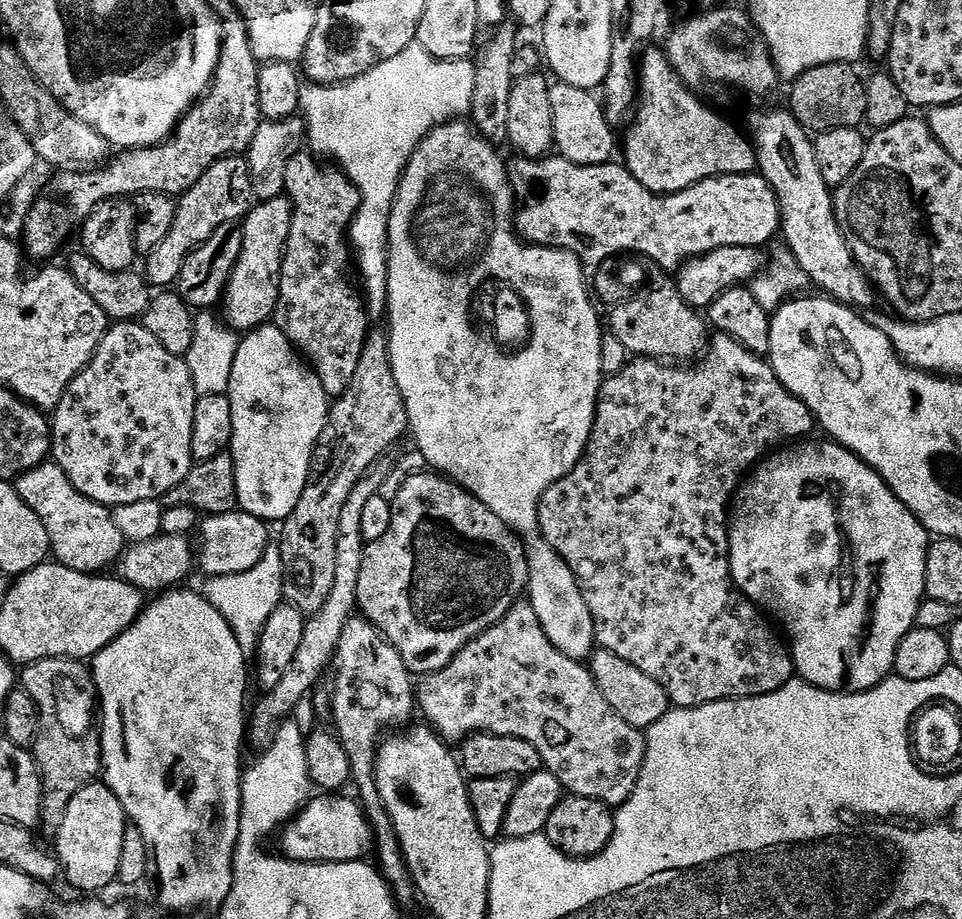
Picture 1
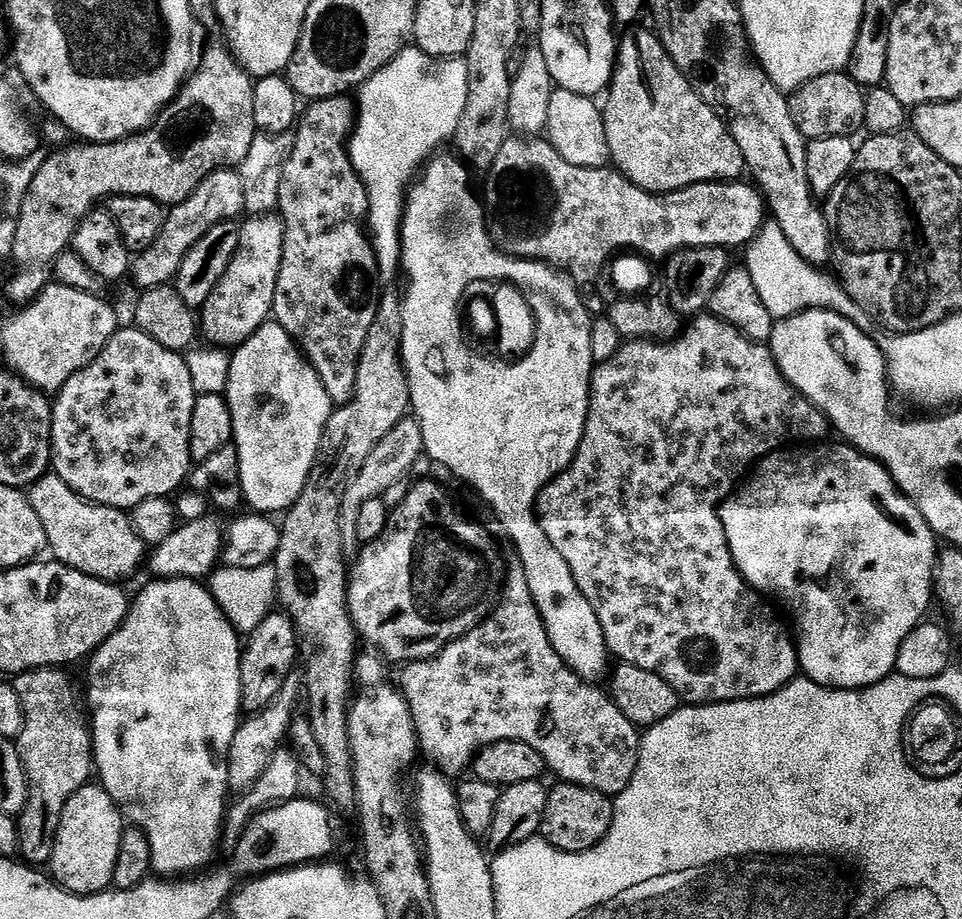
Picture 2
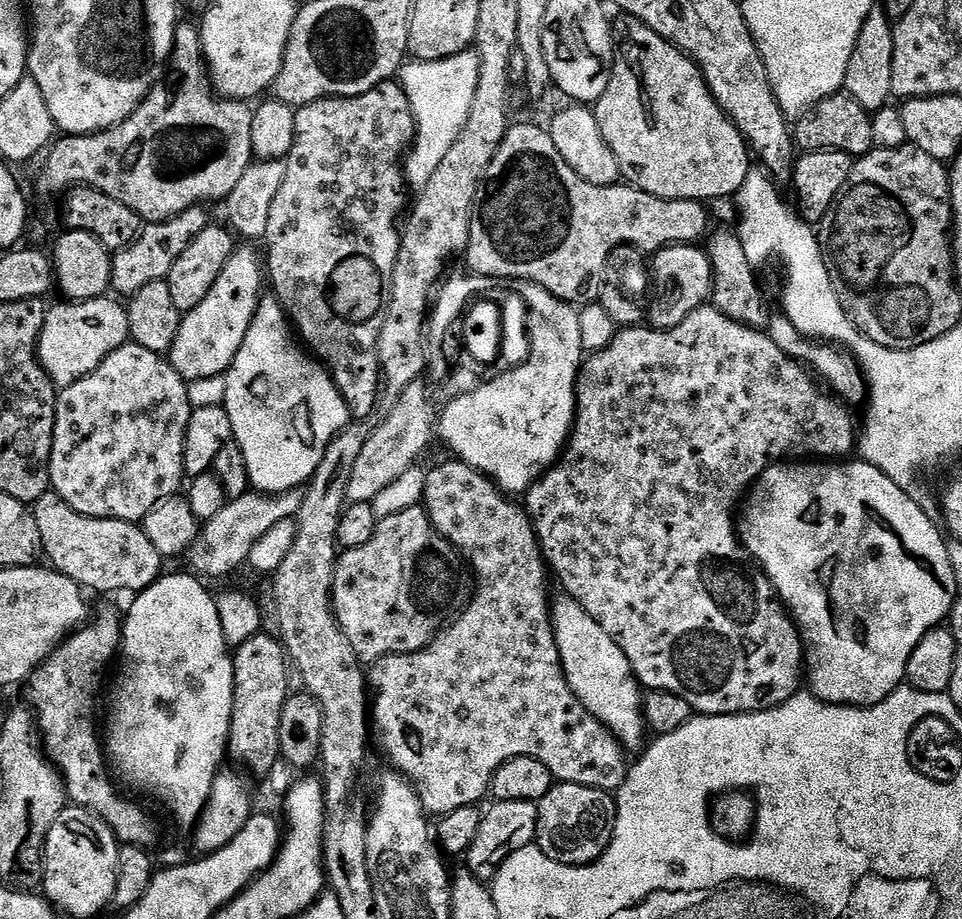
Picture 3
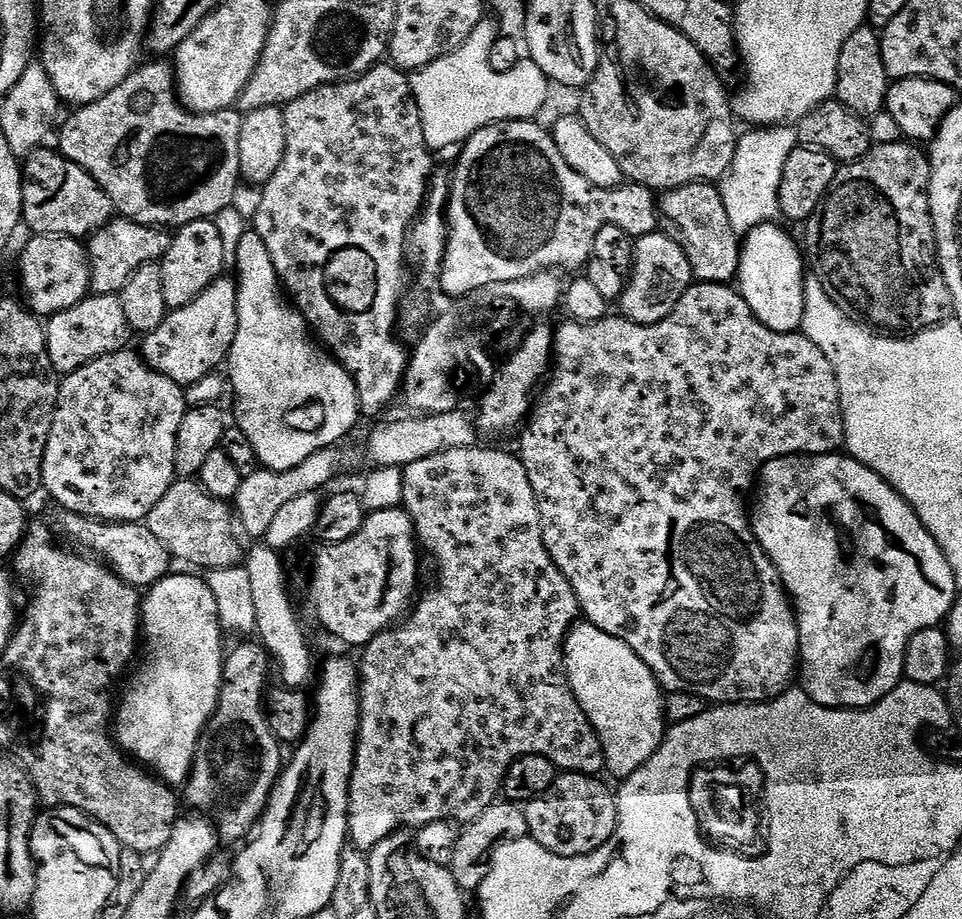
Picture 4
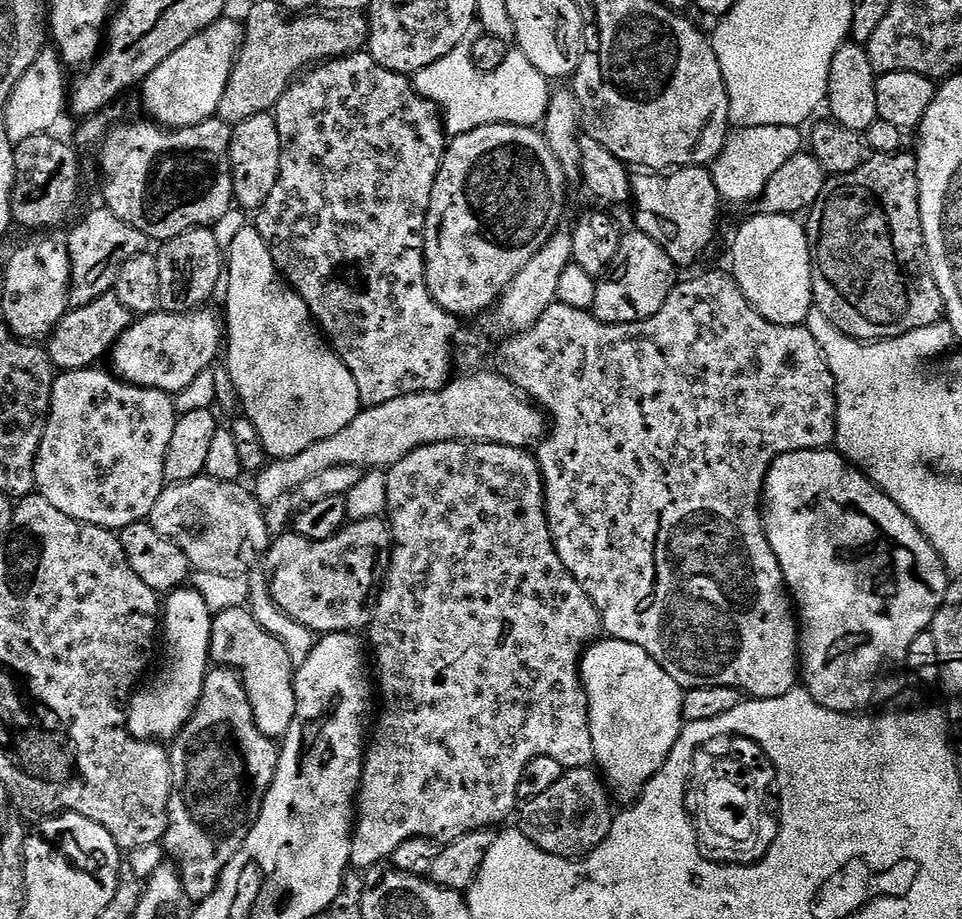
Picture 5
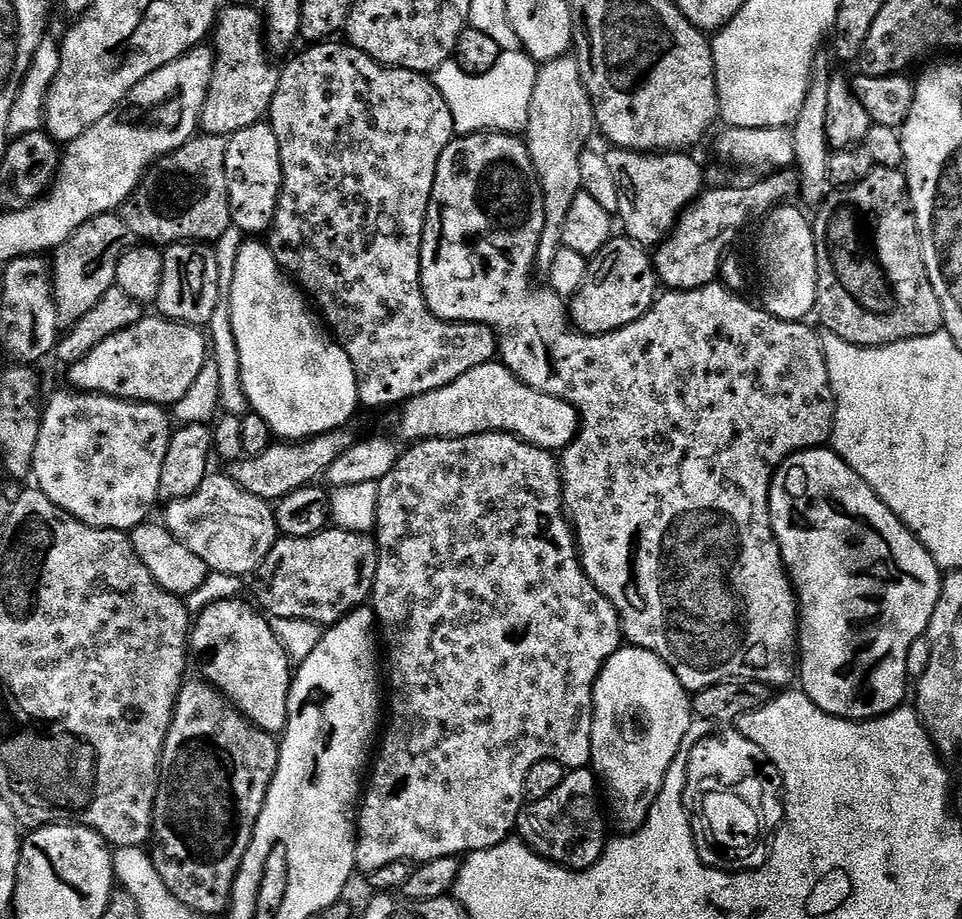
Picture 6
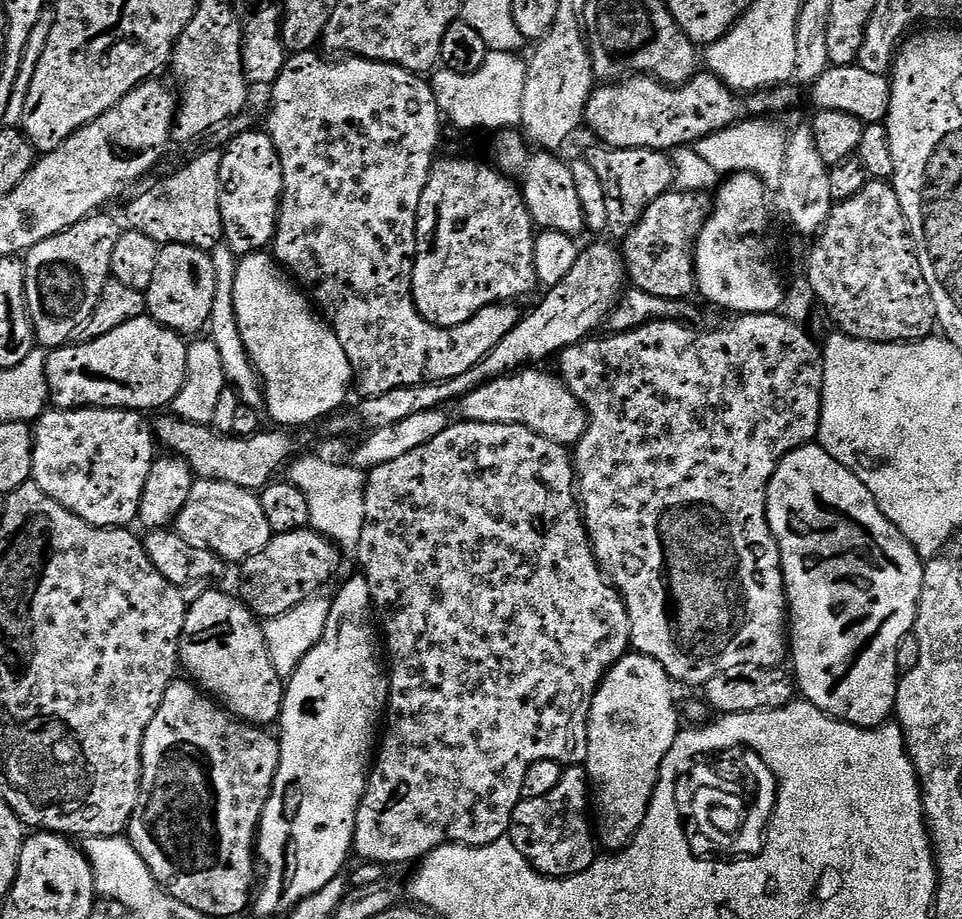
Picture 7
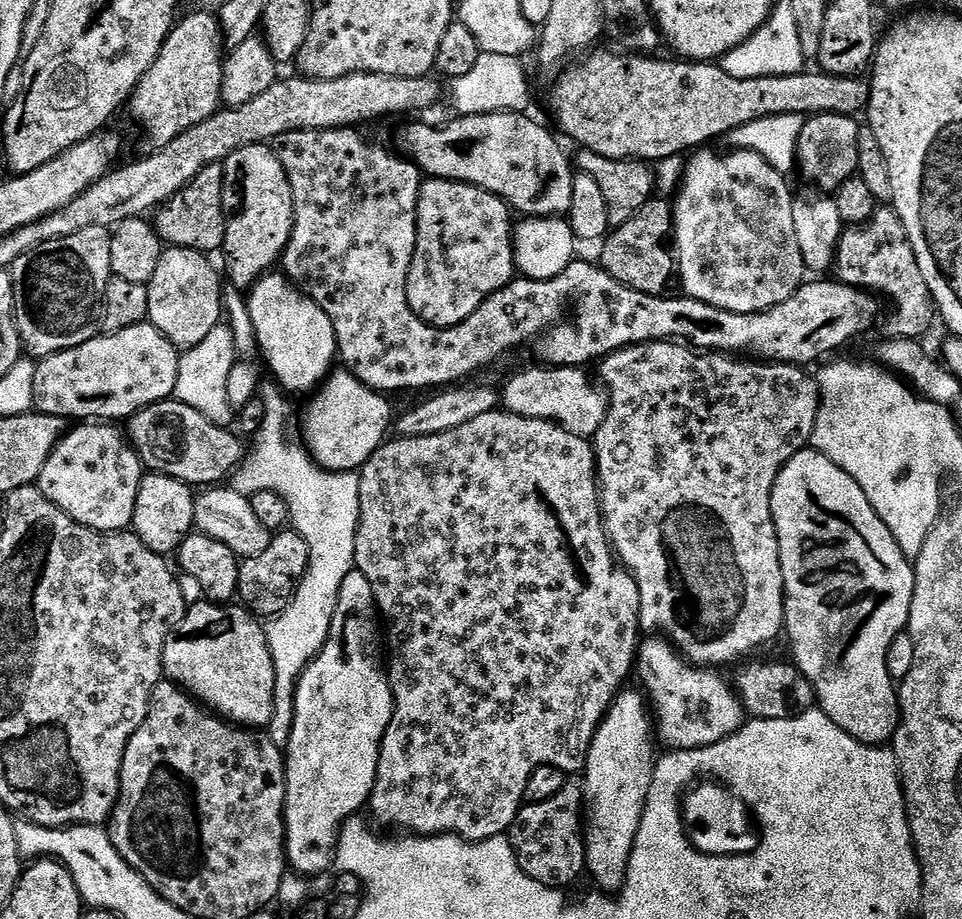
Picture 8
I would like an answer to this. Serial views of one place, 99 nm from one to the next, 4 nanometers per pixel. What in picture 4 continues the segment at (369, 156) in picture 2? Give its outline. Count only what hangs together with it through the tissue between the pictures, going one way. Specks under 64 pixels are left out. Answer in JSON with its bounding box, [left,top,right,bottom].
[411,19,548,149]

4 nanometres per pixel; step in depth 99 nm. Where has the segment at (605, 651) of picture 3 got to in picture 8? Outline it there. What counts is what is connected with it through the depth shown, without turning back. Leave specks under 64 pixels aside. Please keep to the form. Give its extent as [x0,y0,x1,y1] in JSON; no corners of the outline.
[582,690,658,894]

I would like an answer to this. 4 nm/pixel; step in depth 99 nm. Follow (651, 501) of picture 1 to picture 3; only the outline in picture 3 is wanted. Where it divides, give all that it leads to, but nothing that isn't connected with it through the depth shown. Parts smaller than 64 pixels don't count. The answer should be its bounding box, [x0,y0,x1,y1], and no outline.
[526,306,858,716]

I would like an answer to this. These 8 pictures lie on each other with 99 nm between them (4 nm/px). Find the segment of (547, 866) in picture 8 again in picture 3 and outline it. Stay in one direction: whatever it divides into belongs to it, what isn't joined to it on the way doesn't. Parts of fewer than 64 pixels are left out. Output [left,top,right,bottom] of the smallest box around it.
[535,782,616,864]

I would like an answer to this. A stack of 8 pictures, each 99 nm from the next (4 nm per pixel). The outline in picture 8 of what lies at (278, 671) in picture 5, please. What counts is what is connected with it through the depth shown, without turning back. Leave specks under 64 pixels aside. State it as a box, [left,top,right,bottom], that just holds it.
[164,602,274,730]

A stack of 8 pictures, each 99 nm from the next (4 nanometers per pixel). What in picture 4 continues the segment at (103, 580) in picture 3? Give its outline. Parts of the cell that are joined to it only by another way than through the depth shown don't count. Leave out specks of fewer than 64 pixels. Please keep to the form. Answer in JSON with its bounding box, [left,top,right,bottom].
[59,511,174,590]

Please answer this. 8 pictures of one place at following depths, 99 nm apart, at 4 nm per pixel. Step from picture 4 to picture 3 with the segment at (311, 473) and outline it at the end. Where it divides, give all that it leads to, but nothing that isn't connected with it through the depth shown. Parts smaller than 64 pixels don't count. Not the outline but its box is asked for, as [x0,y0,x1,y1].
[186,490,301,577]

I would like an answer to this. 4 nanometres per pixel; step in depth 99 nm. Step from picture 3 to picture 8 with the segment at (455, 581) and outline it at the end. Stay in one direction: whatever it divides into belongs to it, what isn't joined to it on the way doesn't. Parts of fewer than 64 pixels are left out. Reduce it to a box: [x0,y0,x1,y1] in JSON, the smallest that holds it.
[238,530,308,618]

